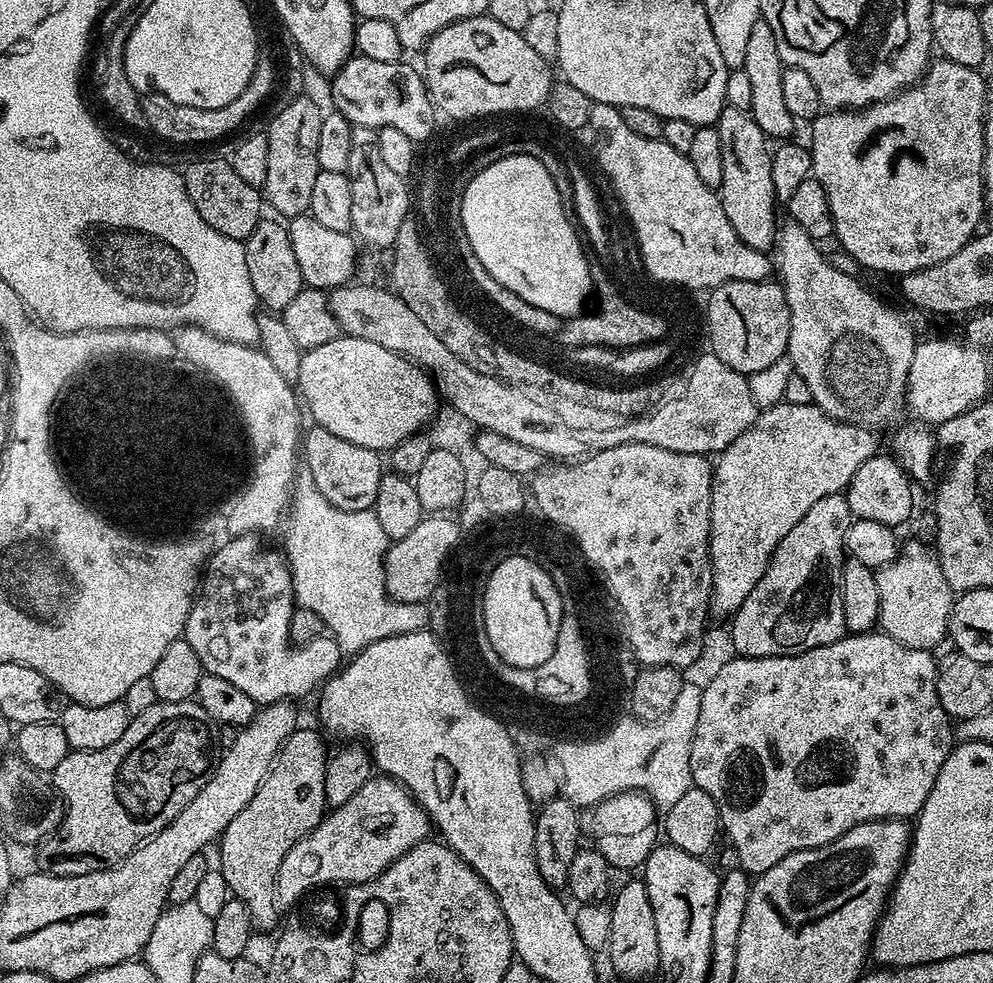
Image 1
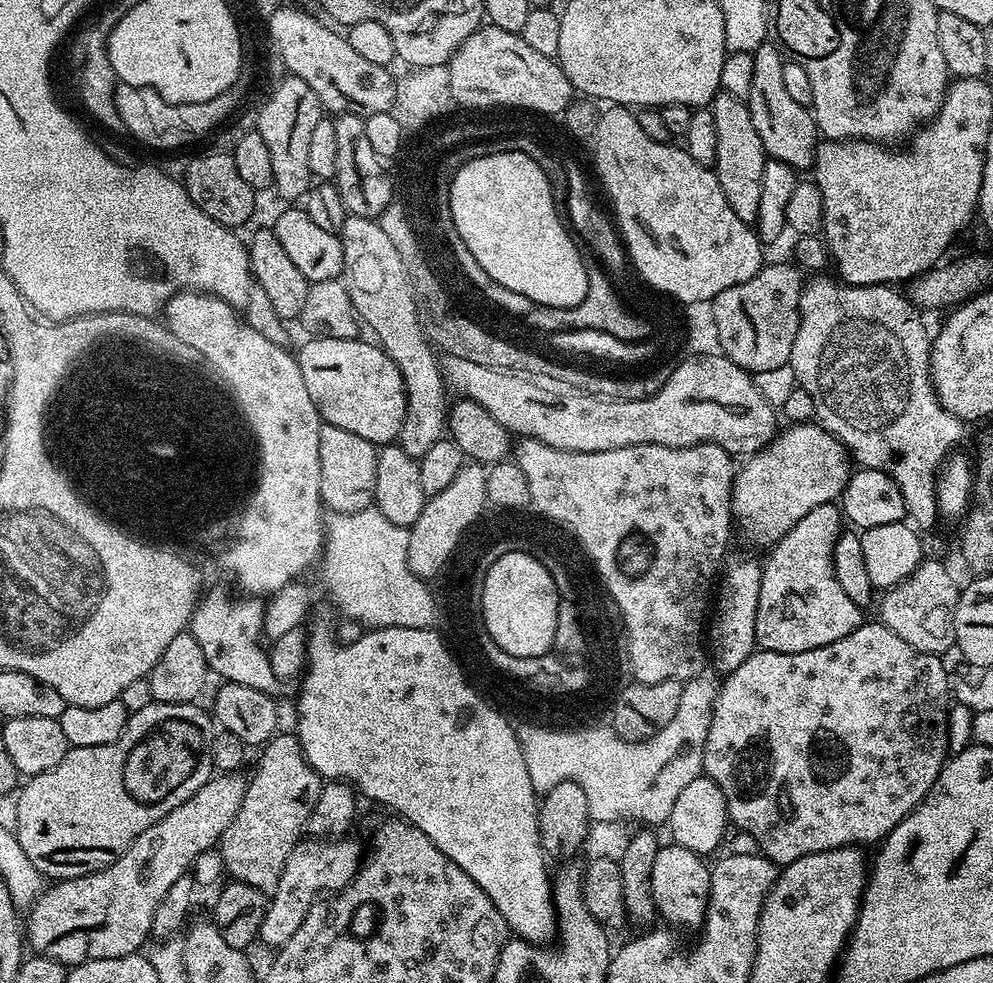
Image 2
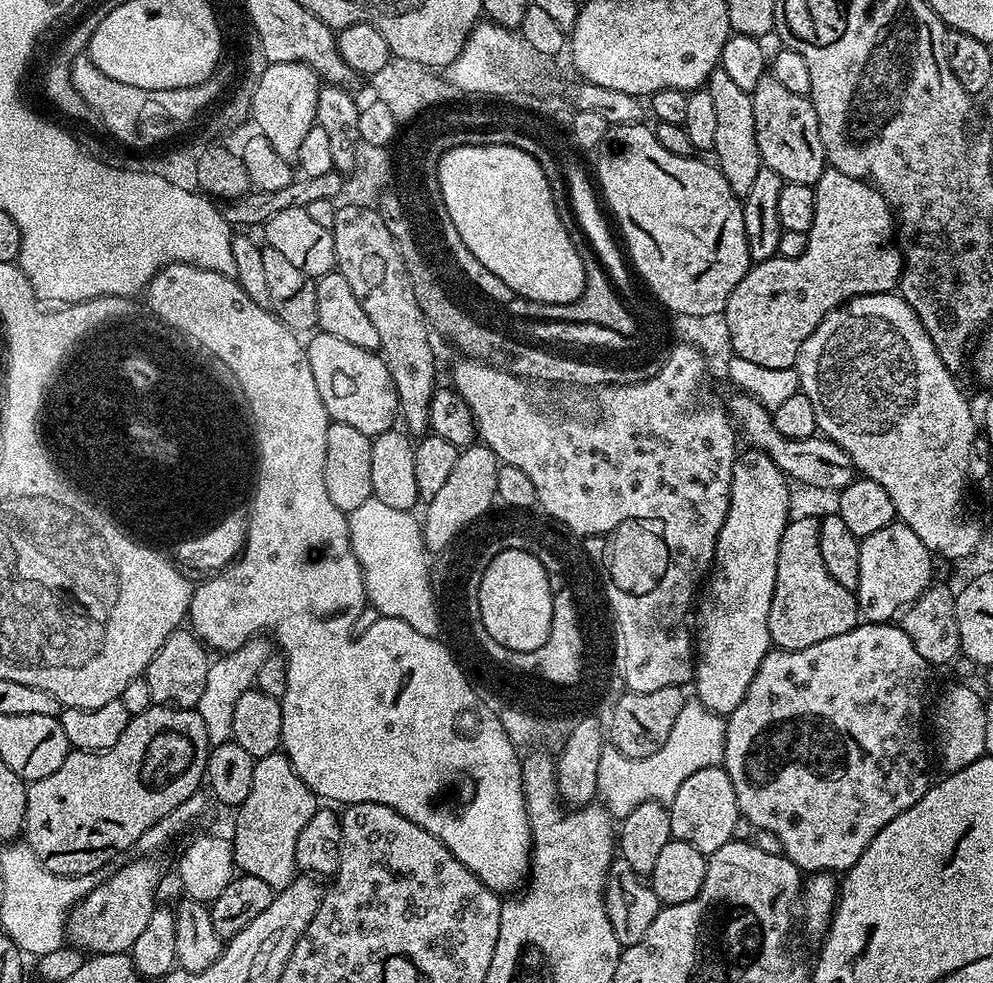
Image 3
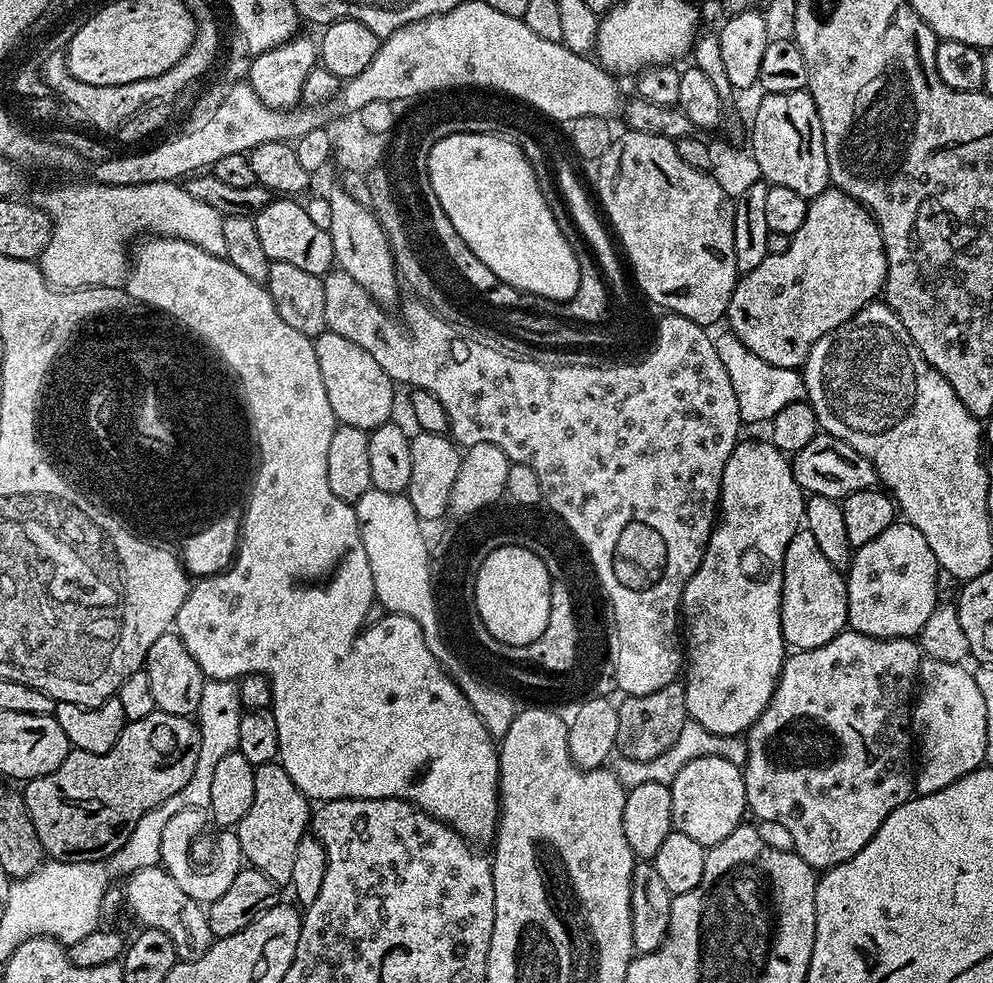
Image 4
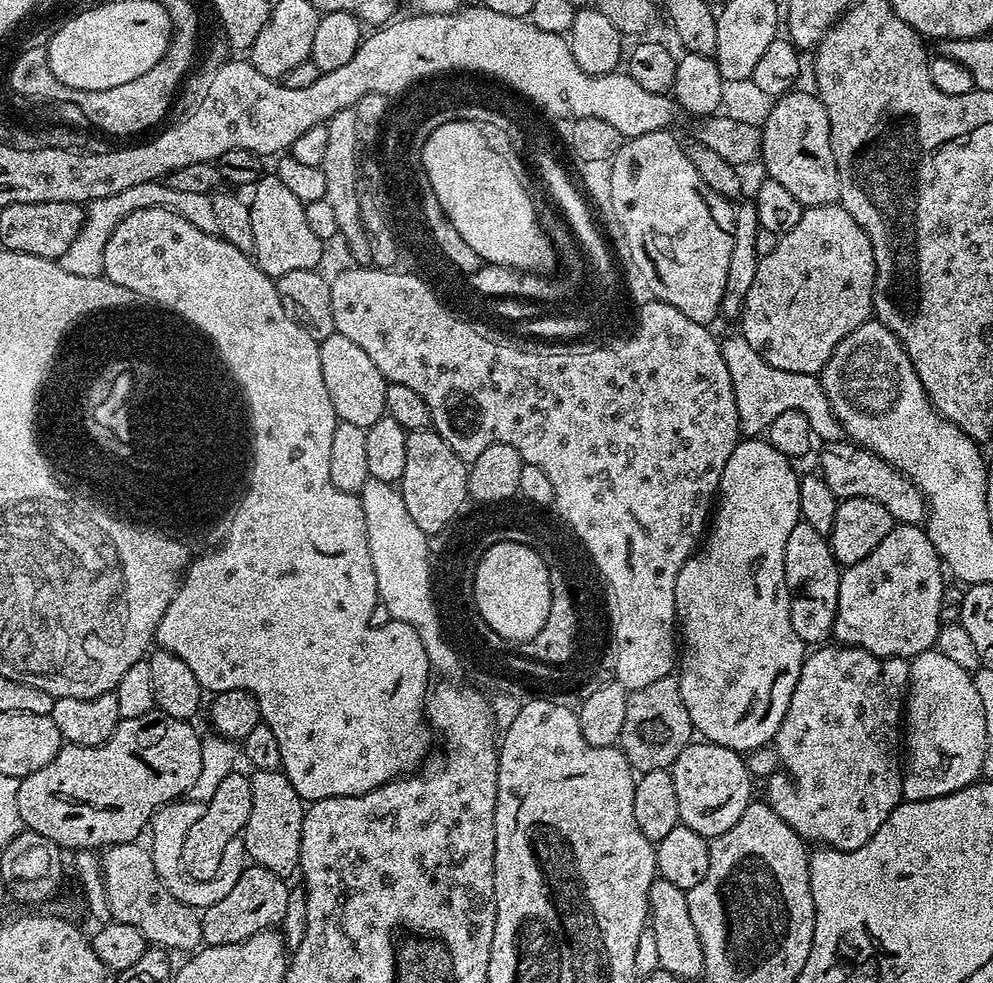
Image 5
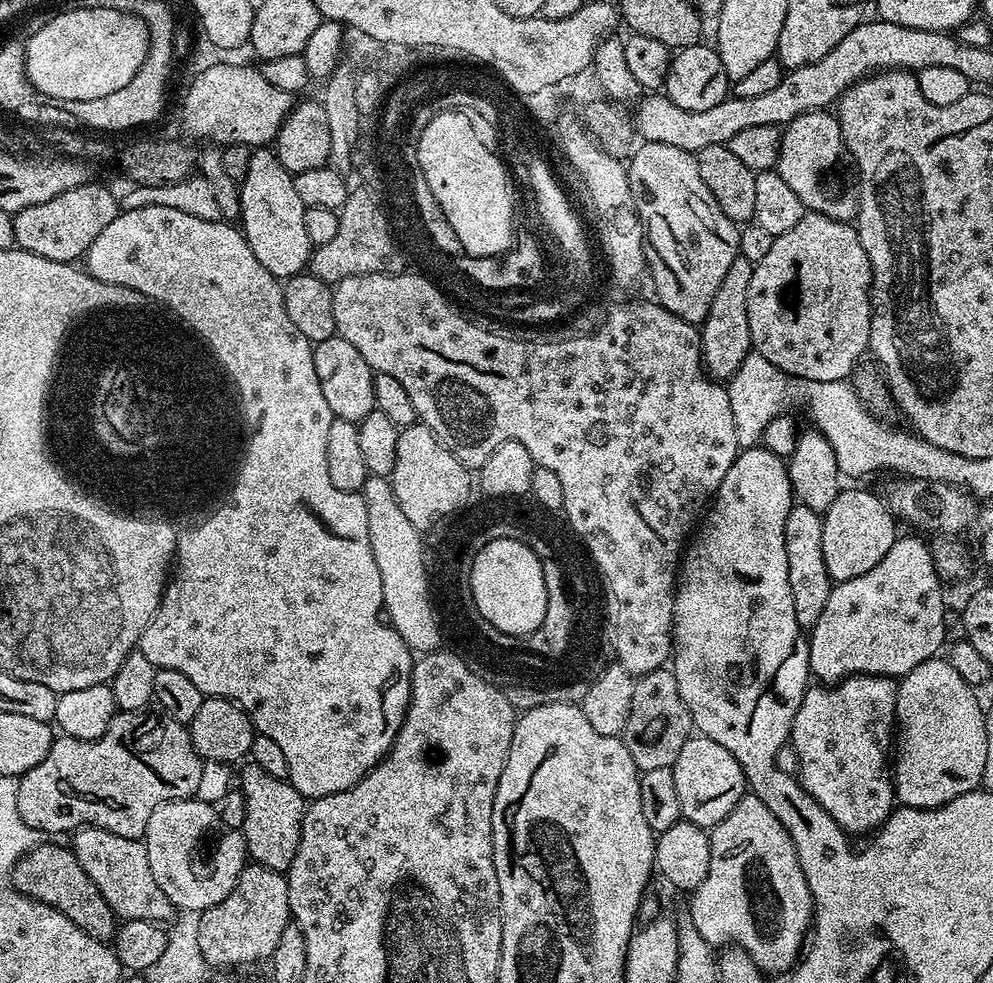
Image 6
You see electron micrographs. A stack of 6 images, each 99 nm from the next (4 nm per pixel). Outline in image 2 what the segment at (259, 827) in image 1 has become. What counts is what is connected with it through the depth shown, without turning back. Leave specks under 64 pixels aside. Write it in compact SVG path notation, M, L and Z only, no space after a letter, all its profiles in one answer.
M291 731L283 732L259 749L256 773L248 780L242 806L238 806L234 822L226 826L226 834L222 834L218 845L225 873L265 894L275 892L290 850L305 835L310 810L314 810L322 787L321 776L304 757L300 739Z

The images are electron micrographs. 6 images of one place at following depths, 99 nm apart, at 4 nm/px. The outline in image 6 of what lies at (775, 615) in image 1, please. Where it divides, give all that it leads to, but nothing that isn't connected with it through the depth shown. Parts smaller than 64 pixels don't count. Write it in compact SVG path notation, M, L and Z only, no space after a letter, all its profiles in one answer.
M793 503L786 518L786 566L790 574L790 594L794 594L794 618L798 618L801 628L811 630L826 607L834 581L822 558L822 516L810 510L810 506Z

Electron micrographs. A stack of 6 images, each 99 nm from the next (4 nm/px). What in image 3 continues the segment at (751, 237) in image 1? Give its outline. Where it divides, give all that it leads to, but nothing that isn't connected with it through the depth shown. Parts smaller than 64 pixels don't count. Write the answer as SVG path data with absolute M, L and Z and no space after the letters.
M717 66L708 75L706 91L710 94L710 102L714 102L714 110L717 113L716 133L714 134L714 146L711 151L716 155L715 163L720 173L726 178L730 190L735 196L743 198L750 190L758 170L762 166L760 151L758 150L758 138L754 130L754 102L751 92L744 92L733 80Z

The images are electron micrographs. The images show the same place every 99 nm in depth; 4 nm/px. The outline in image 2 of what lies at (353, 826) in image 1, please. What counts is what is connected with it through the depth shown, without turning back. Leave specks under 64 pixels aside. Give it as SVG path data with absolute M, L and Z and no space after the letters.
M304 838L294 846L294 850L290 850L282 878L278 878L278 886L271 893L268 909L262 918L258 937L261 945L269 944L272 950L278 950L290 942L294 934L305 927L309 919L308 911L316 900L316 892L339 894L356 877L356 871L362 863L362 852L360 856L359 842L350 839L352 838Z

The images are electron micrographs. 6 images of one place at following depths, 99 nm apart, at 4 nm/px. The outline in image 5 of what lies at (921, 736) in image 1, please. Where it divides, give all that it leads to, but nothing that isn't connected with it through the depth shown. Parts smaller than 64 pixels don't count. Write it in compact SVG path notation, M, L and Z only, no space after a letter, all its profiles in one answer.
M817 647L805 655L798 686L794 686L782 726L776 731L778 767L767 777L766 802L804 841L849 852L866 846L902 802L902 717L909 661L902 656L875 656L861 648L828 647Z

